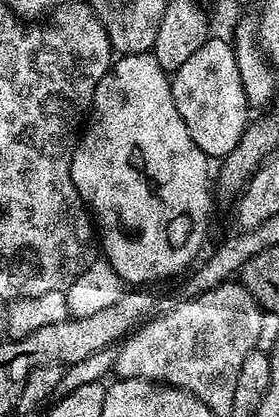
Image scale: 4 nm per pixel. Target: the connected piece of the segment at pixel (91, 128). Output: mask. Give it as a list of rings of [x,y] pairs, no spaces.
[[[151,53],[119,56],[96,86],[90,122],[83,128],[72,153],[72,180],[94,216],[103,258],[125,284],[152,285],[148,283],[168,279],[179,271],[187,272],[197,262],[196,254],[204,243],[208,210],[212,207],[208,163],[209,156],[194,145],[186,121],[182,121],[174,105],[169,72],[158,65],[156,56]]]

